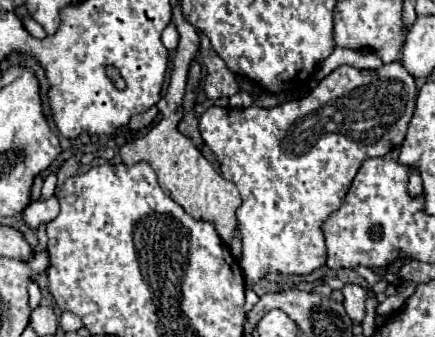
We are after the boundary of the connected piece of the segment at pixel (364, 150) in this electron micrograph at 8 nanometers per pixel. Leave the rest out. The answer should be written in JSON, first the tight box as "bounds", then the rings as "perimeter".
{"bounds":[200,62,416,286],"perimeter":[[[392,62],[388,66],[382,66],[380,70],[356,70],[352,66],[340,66],[336,68],[330,76],[326,76],[308,96],[298,98],[298,100],[290,100],[284,102],[276,108],[258,108],[258,106],[250,106],[250,108],[220,108],[214,106],[210,110],[206,110],[200,118],[200,134],[204,138],[204,142],[208,144],[208,148],[216,154],[218,162],[220,162],[220,170],[222,176],[230,182],[234,182],[240,190],[242,196],[242,206],[238,208],[236,216],[238,216],[238,228],[242,232],[242,260],[240,266],[244,270],[244,278],[248,286],[254,286],[258,280],[262,280],[268,272],[280,272],[280,274],[310,274],[312,270],[320,268],[326,264],[326,244],[324,244],[324,232],[322,232],[322,224],[326,222],[326,218],[336,212],[342,206],[342,200],[348,192],[348,186],[352,184],[358,168],[362,166],[362,162],[370,156],[384,156],[390,152],[392,146],[400,144],[406,136],[408,130],[408,122],[414,114],[414,106],[416,106],[416,84],[414,78],[408,74],[408,70],[400,64],[400,62]]]}

